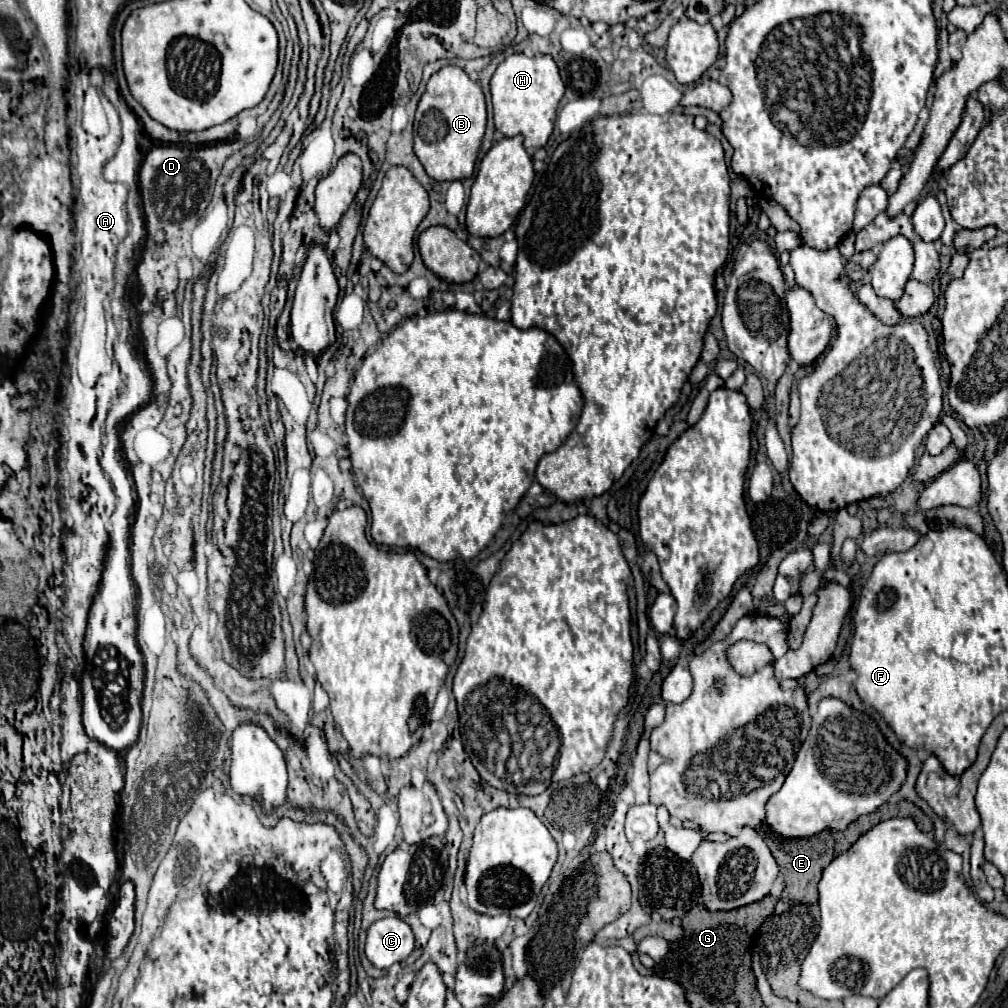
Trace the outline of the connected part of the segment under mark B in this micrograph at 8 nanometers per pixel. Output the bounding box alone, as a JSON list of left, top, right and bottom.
[414,66,486,182]

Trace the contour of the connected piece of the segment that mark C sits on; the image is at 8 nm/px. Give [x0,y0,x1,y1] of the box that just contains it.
[366,916,414,970]

